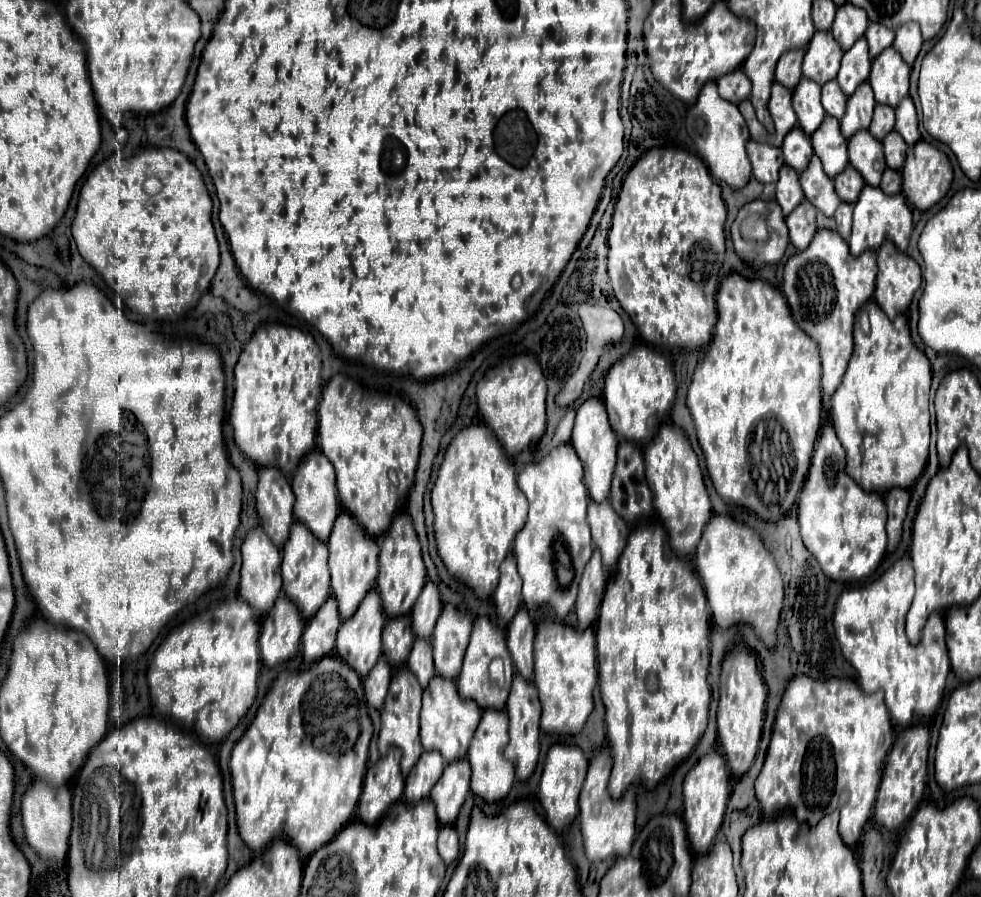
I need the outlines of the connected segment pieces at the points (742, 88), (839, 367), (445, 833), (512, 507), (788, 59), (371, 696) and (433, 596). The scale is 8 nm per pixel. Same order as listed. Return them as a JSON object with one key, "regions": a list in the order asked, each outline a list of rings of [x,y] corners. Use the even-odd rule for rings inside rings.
{"regions":[[[[742,69],[738,71],[730,71],[730,75],[722,75],[722,79],[718,79],[718,89],[720,95],[732,103],[740,103],[744,99],[748,99],[750,95],[750,79],[744,75]]],[[[818,229],[808,249],[792,255],[784,267],[782,293],[790,311],[796,323],[820,345],[824,407],[830,405],[830,395],[834,395],[846,373],[852,355],[854,315],[874,295],[874,281],[876,251],[868,249],[854,257],[842,235],[832,229]]],[[[450,823],[450,827],[440,827],[438,851],[440,851],[440,857],[444,859],[444,863],[452,863],[458,857],[458,833],[452,823]]],[[[476,421],[466,429],[460,429],[444,453],[444,461],[438,469],[436,485],[432,489],[432,509],[434,509],[434,531],[438,541],[438,553],[450,575],[458,577],[470,585],[480,597],[490,595],[498,585],[500,563],[512,551],[514,535],[526,521],[528,503],[516,483],[516,469],[508,461],[506,451],[494,439],[494,433],[482,423]]],[[[798,47],[794,51],[786,51],[786,55],[782,55],[782,59],[778,59],[776,65],[776,81],[782,83],[788,89],[794,89],[802,77],[800,65],[802,65],[802,57],[804,57],[804,49]]],[[[380,657],[378,663],[374,665],[374,669],[364,679],[364,693],[366,693],[368,705],[382,707],[390,679],[392,679],[392,667],[390,667],[390,663],[386,663],[386,659]]],[[[426,579],[424,589],[418,597],[418,603],[412,609],[412,629],[414,629],[414,633],[420,635],[420,637],[430,637],[440,611],[442,611],[440,591],[430,579]]]]}

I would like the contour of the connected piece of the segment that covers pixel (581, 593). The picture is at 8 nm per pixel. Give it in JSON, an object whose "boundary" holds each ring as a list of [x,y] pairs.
{"boundary":[[[594,549],[592,557],[584,569],[584,577],[582,577],[580,589],[578,589],[578,599],[576,599],[578,627],[588,627],[596,621],[598,607],[600,607],[604,587],[606,587],[606,579],[608,579],[608,575],[602,567],[600,551]]]}

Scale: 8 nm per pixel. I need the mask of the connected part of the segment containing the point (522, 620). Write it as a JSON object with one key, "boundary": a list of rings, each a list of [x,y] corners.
{"boundary":[[[520,607],[514,619],[508,623],[506,641],[516,671],[528,681],[532,681],[532,671],[534,671],[534,635],[536,629],[534,621],[530,619],[530,613],[526,607]]]}

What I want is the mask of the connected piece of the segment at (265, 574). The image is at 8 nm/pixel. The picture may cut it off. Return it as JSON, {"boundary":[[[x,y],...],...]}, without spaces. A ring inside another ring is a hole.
{"boundary":[[[256,525],[250,533],[246,533],[244,543],[242,543],[242,569],[240,569],[240,597],[252,605],[256,615],[264,617],[268,609],[274,605],[280,587],[282,587],[282,577],[280,577],[280,561],[282,555],[274,543],[270,543],[270,537],[262,531],[262,525]]]}

